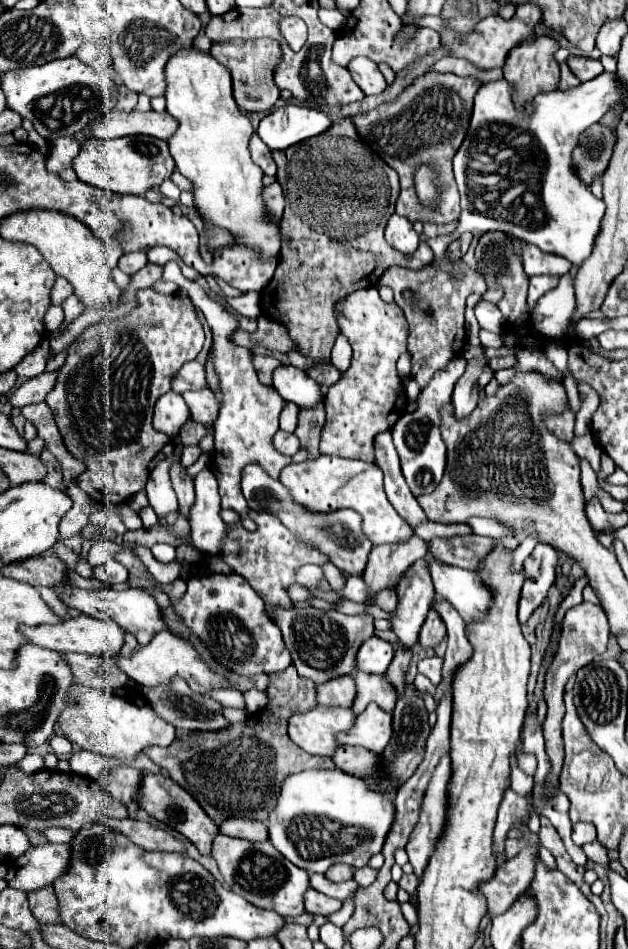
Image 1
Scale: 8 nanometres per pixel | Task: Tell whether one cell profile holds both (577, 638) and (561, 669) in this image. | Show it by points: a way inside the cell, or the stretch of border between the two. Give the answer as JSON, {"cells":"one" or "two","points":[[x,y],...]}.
{"cells":"one","points":[[570,665]]}

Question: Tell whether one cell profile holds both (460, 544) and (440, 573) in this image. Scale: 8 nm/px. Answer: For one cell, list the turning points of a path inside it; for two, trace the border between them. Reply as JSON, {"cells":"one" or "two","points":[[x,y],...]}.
{"cells":"two","points":[[434,560],[439,560],[440,562],[446,563],[447,565],[460,567],[461,569],[476,571]]}

